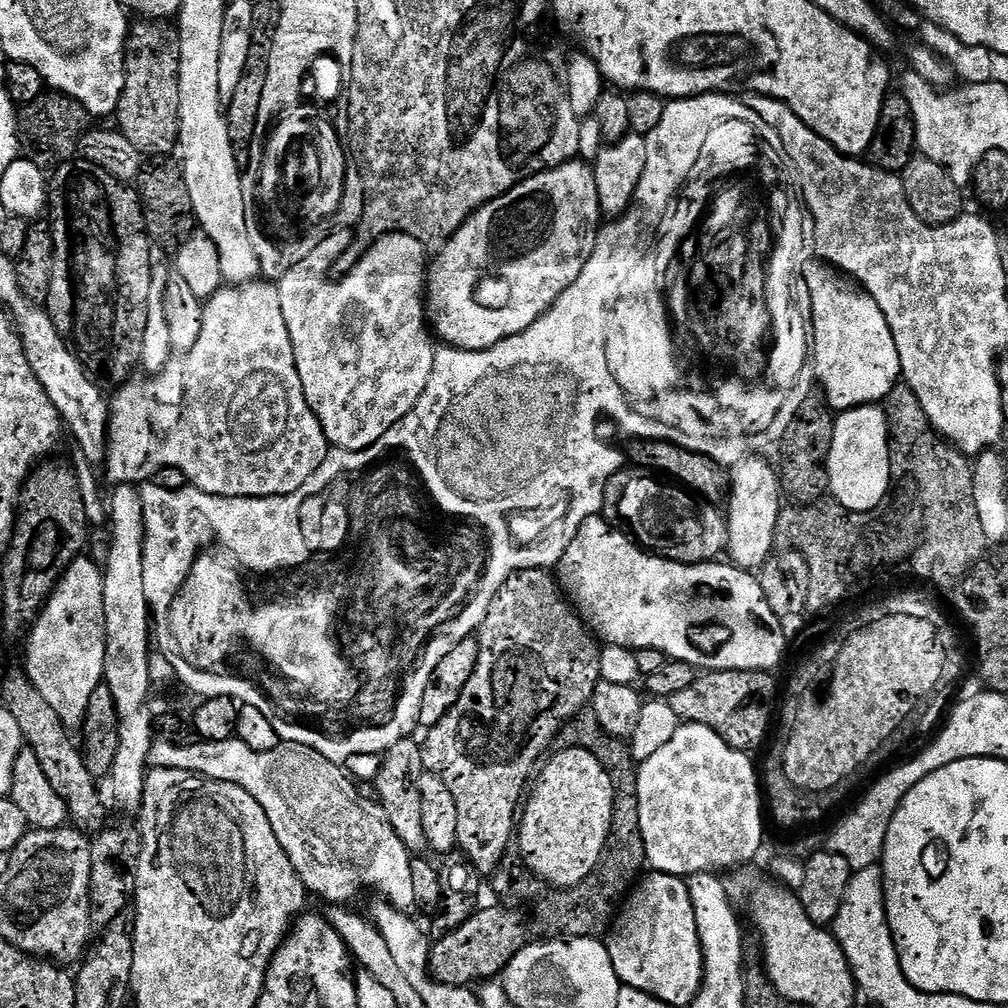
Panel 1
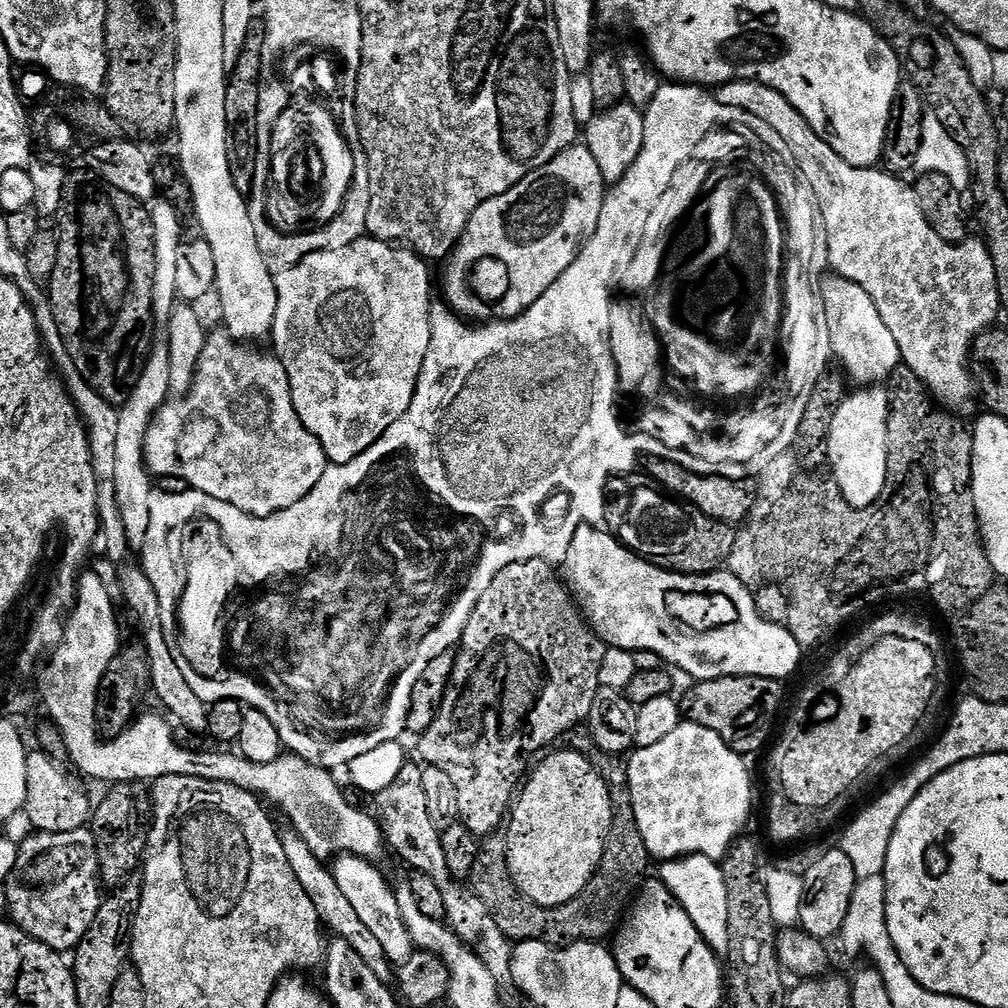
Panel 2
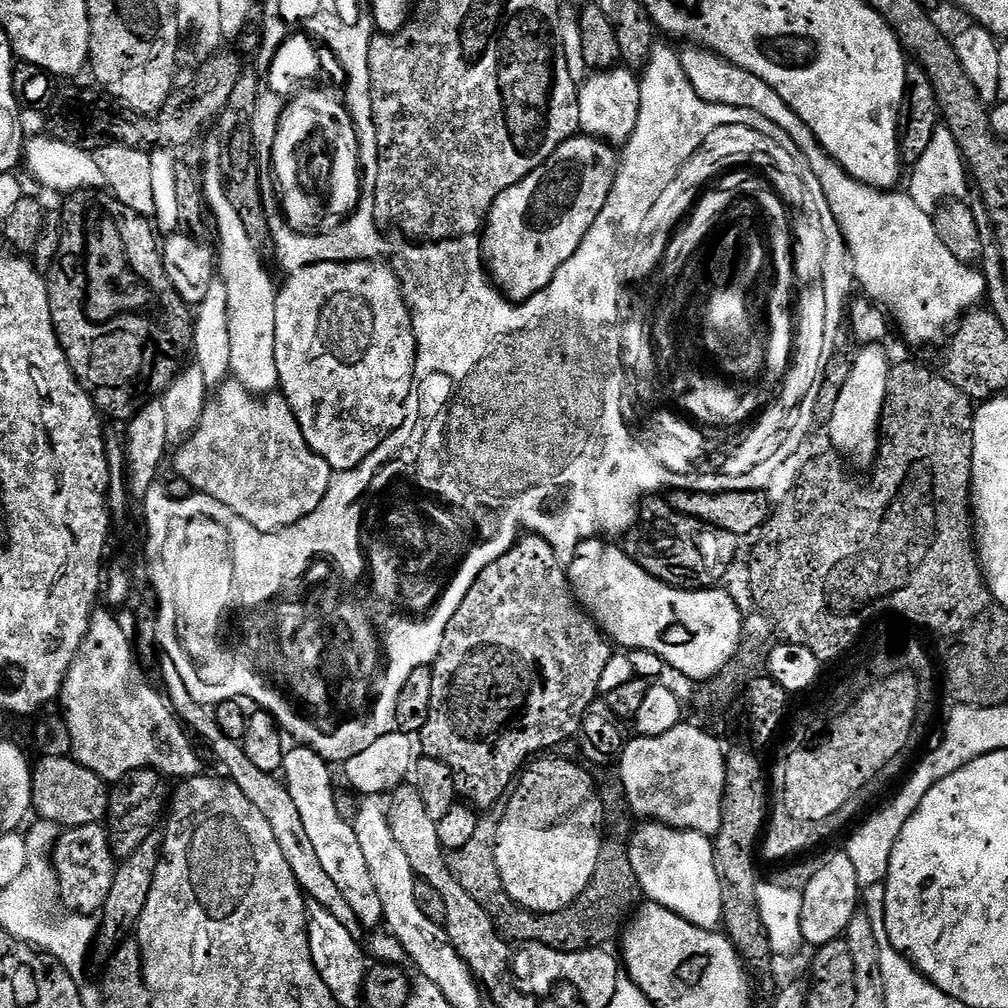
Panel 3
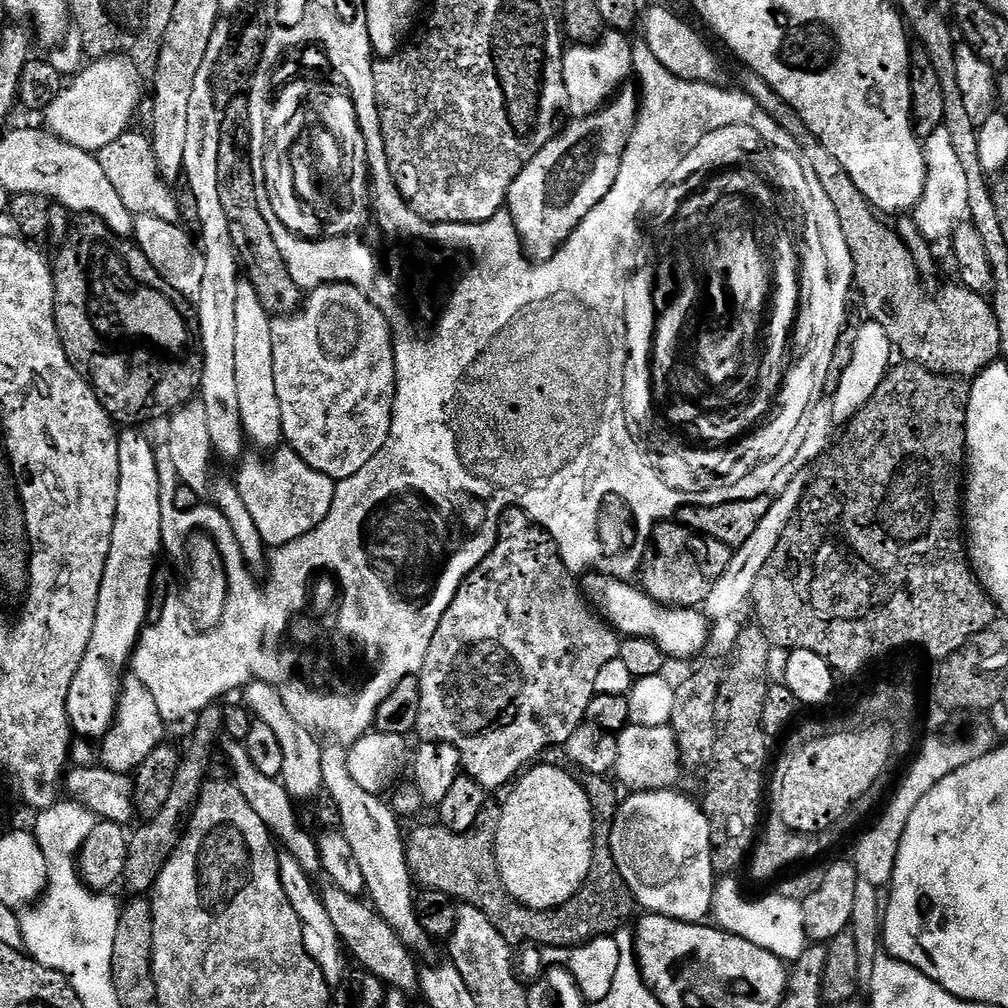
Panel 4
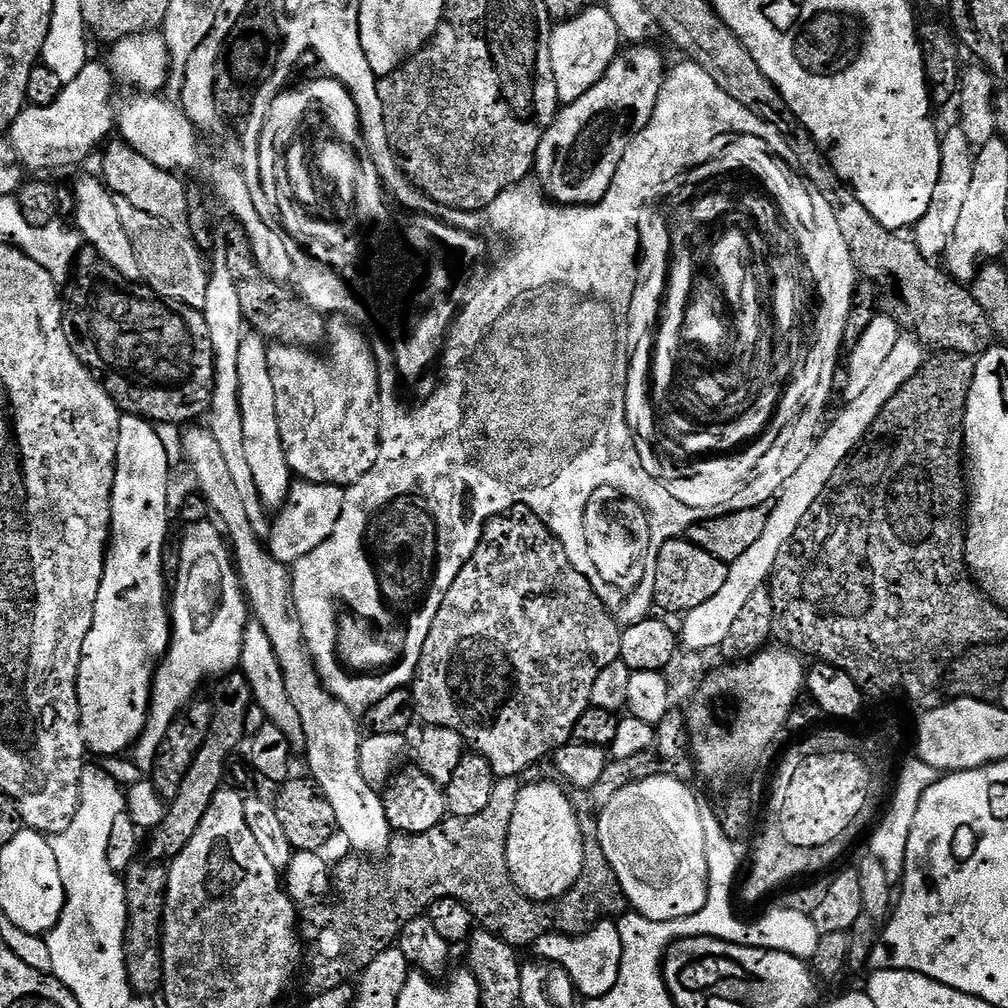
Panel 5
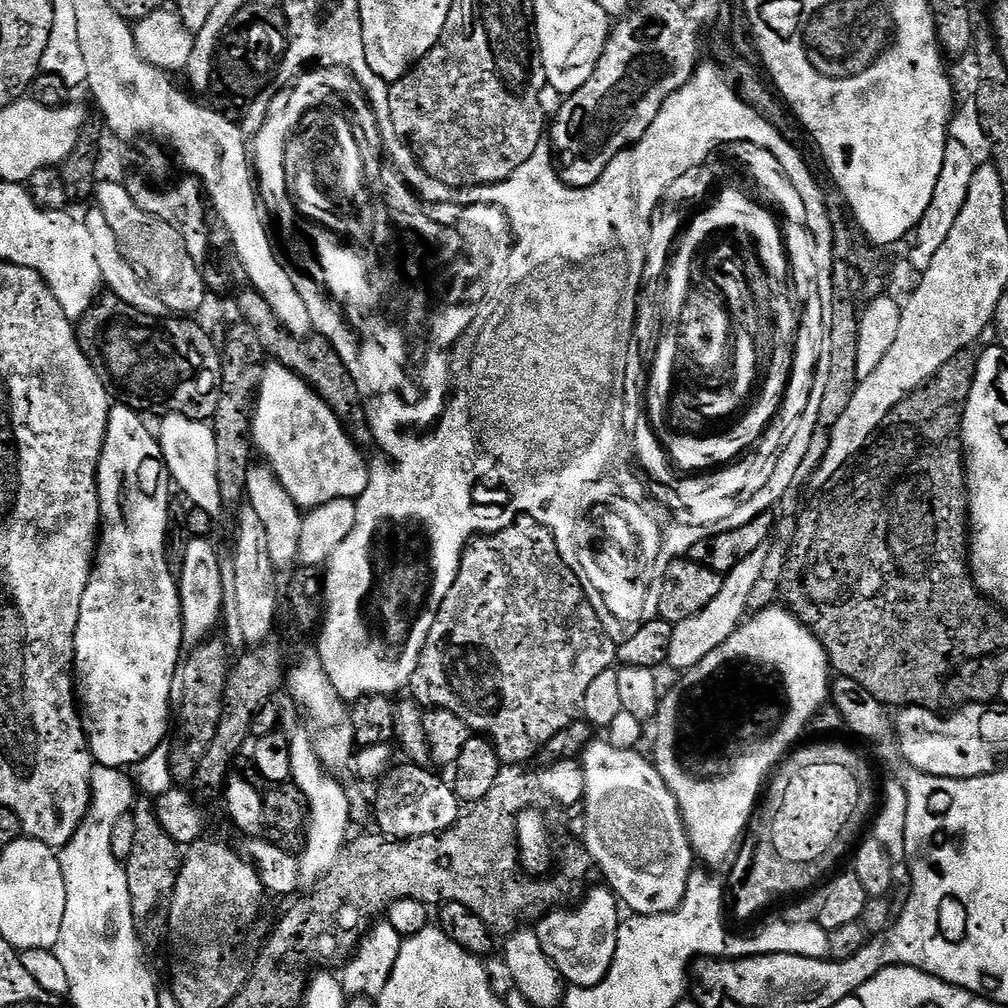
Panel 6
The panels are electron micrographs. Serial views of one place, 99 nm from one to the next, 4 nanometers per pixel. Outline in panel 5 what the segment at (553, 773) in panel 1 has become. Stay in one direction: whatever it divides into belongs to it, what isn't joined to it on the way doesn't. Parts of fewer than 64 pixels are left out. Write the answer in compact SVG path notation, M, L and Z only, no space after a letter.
M542 780L521 787L507 827L506 856L511 880L531 900L556 900L573 888L585 861L584 836L579 813L560 785Z

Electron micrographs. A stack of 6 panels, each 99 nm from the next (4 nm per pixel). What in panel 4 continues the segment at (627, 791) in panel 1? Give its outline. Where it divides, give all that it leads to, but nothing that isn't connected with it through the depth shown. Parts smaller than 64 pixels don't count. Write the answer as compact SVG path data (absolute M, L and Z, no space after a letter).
M580 772L578 779L590 800L595 823L600 827L595 829L593 864L590 866L589 876L577 890L576 896L560 908L528 909L508 896L496 867L495 815L481 815L480 823L468 832L451 832L449 828L441 828L432 823L433 825L424 824L412 833L407 833L408 869L412 871L413 881L421 889L433 888L451 896L460 904L469 904L482 910L482 914L486 914L486 918L494 922L494 930L498 930L498 934L502 934L502 938L506 938L506 942L513 946L528 943L540 948L577 948L591 940L597 940L599 936L619 933L627 925L624 923L631 918L632 911L637 911L638 908L610 850L612 829L608 825L616 817L622 796L621 793L616 793L617 785L611 780L612 785L607 775Z

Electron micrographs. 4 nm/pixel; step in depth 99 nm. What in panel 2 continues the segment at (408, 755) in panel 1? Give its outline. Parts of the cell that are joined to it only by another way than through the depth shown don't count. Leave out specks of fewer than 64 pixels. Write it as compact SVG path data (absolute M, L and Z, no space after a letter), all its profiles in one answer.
M405 763L394 782L376 794L374 815L380 825L380 831L384 834L385 845L390 852L392 848L398 859L405 860L412 872L426 874L426 878L433 880L438 890L442 890L442 899L446 901L444 920L460 941L469 946L476 946L483 936L499 941L500 931L490 910L486 910L486 902L482 902L482 898L478 898L476 893L465 887L461 881L455 880L450 874L450 866L446 866L441 829L434 826L426 803L426 786L422 783L424 768L419 763L416 764Z

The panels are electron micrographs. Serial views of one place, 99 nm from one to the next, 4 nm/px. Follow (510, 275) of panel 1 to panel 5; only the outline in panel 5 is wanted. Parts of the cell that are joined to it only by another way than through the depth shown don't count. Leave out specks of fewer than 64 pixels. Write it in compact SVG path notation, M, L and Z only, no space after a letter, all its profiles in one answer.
M640 42L635 46L628 46L621 50L614 58L614 62L610 62L610 66L606 70L606 74L602 74L602 78L598 78L598 82L594 82L594 86L590 86L590 90L586 90L586 94L582 94L582 98L578 98L572 104L566 104L556 113L556 121L546 130L546 134L542 138L542 142L536 151L536 162L534 165L534 176L540 179L539 187L543 189L549 200L563 204L565 206L579 206L582 204L596 204L610 190L610 186L614 182L614 174L618 170L618 166L622 162L622 158L626 154L626 150L630 146L630 142L634 142L634 138L638 134L642 134L642 130L646 130L646 126L650 122L650 118L654 114L654 106L658 106L658 94L664 85L664 77L666 75L666 63L664 64L664 56L656 48L651 48L651 43Z

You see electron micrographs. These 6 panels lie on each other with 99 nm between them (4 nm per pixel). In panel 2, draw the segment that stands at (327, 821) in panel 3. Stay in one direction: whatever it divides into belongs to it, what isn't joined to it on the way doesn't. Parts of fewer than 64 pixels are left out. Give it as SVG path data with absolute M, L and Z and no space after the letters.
M340 854L335 857L331 870L334 882L338 882L343 896L352 903L358 918L362 918L364 925L374 933L376 941L382 945L382 950L386 950L386 958L392 965L399 966L412 956L414 945L400 913L393 885L388 885L387 878L375 868L376 866L373 861L363 860L361 856Z

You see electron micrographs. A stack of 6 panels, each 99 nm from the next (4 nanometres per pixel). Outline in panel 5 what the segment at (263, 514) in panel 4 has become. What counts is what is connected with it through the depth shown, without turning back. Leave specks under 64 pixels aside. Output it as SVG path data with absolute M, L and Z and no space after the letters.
M309 480L293 483L288 491L288 501L279 509L277 518L271 525L266 537L266 547L274 559L289 566L297 564L310 550L318 550L330 534L334 534L334 526L342 518L345 489L339 484L312 484Z

